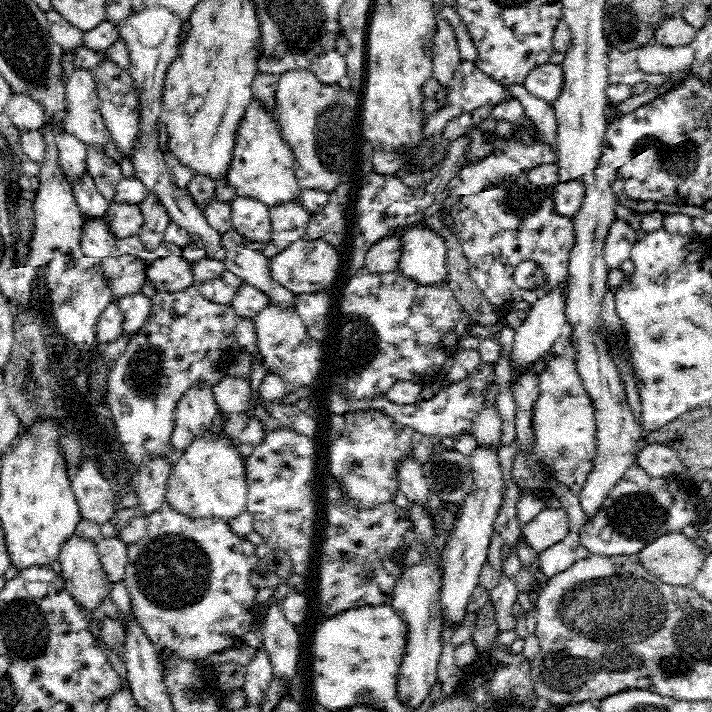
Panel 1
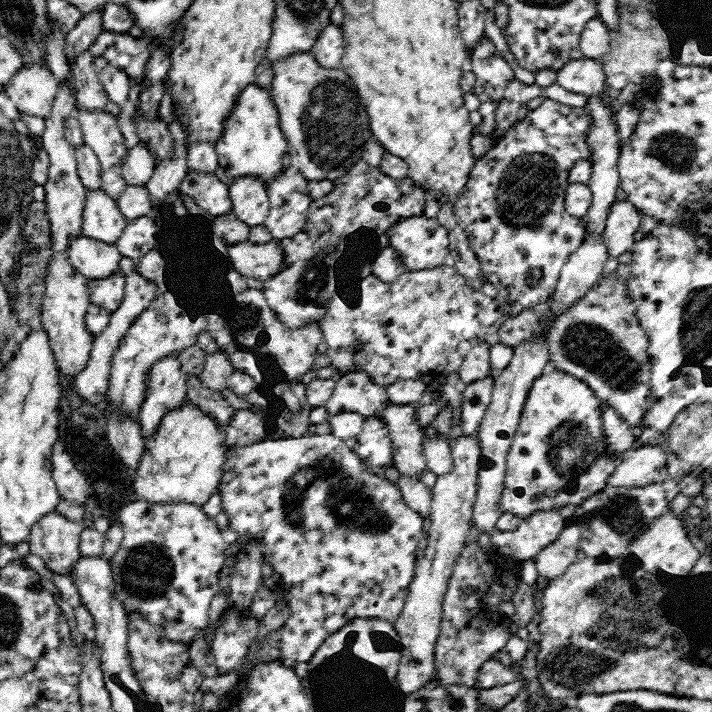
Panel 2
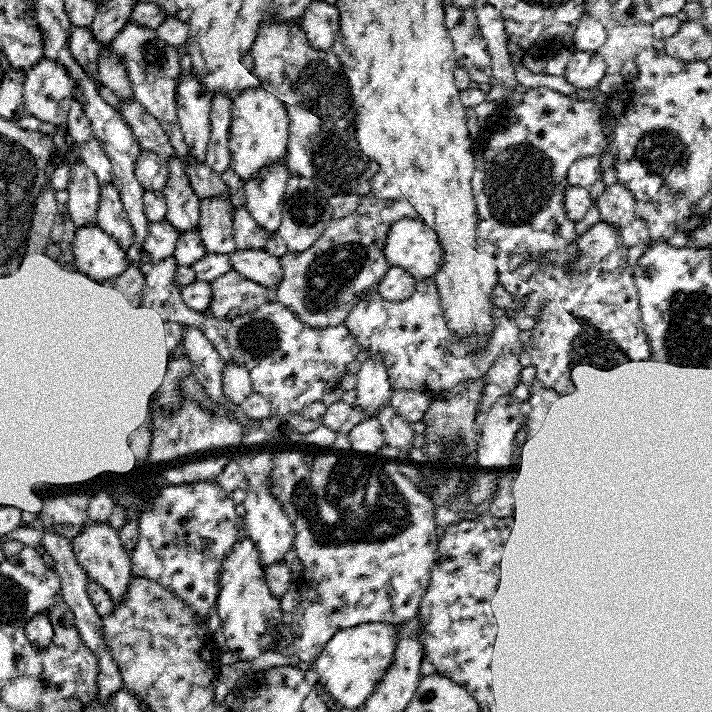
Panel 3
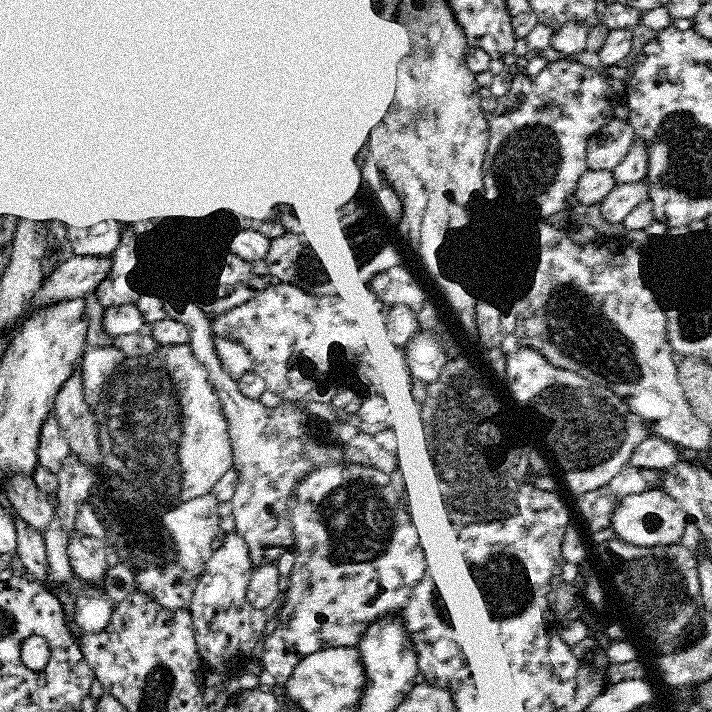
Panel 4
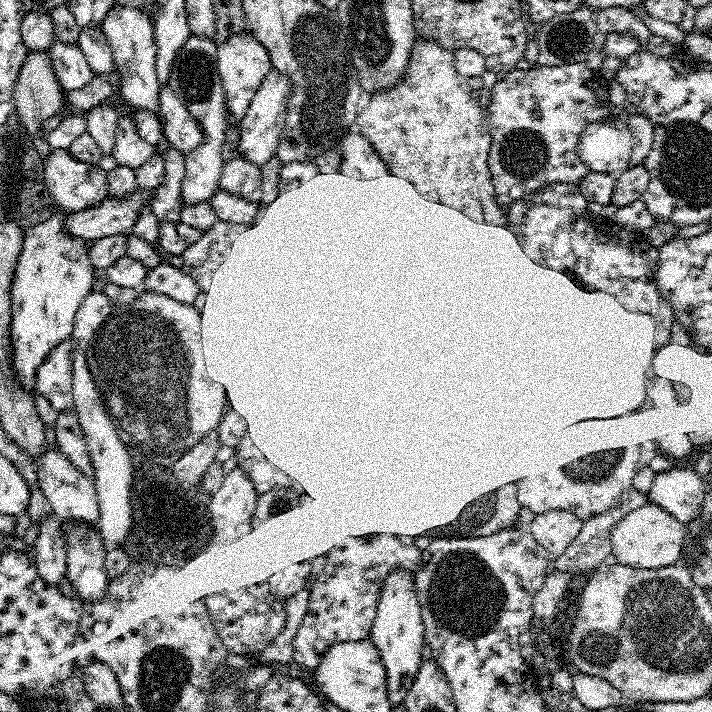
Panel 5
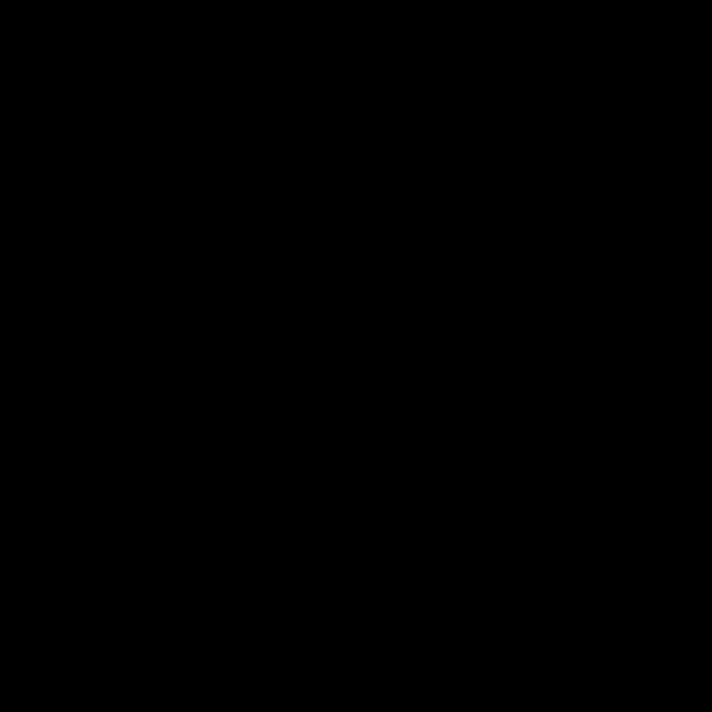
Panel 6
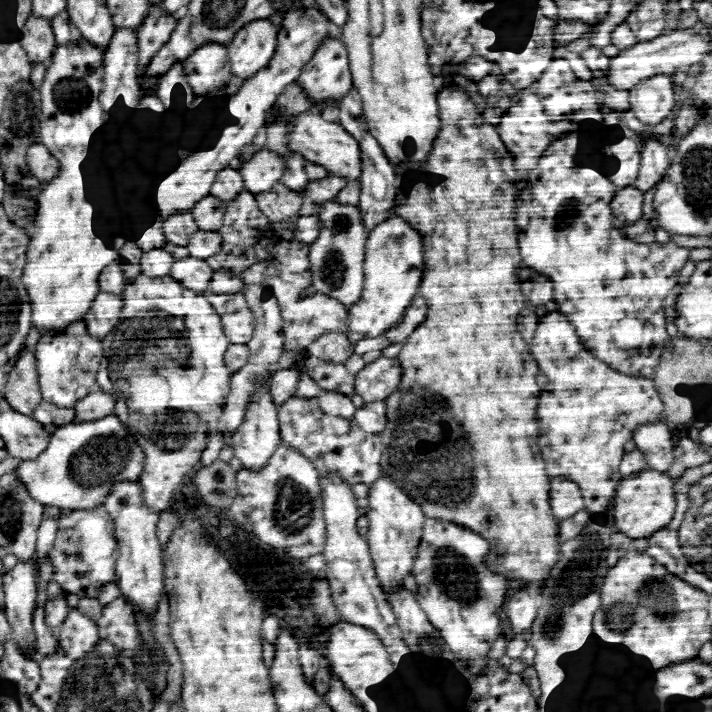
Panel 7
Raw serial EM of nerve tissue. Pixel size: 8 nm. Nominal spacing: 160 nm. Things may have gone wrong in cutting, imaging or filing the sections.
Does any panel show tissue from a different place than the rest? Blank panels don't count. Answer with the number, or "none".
none

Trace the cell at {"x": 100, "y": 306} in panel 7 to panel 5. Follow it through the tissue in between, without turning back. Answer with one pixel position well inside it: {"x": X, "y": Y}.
{"x": 96, "y": 309}

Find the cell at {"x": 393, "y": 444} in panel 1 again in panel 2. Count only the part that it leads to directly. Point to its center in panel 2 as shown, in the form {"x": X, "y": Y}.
{"x": 374, "y": 445}

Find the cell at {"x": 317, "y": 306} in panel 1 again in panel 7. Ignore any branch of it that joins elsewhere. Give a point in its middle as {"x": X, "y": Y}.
{"x": 281, "y": 204}

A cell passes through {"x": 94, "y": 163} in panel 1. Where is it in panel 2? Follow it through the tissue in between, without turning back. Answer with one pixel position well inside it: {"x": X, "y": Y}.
{"x": 101, "y": 132}

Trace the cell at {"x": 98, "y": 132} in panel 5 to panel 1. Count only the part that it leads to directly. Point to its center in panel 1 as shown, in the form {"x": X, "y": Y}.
{"x": 98, "y": 243}

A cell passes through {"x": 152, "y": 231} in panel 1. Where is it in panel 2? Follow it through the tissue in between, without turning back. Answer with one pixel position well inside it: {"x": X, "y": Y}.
{"x": 167, "y": 178}

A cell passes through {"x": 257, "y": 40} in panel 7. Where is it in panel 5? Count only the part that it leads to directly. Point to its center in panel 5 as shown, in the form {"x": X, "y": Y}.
{"x": 244, "y": 63}

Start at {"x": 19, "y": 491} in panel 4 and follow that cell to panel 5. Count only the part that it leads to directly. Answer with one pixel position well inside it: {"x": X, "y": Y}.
{"x": 16, "y": 409}

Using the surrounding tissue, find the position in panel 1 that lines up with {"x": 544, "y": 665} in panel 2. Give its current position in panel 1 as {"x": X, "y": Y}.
{"x": 548, "y": 662}

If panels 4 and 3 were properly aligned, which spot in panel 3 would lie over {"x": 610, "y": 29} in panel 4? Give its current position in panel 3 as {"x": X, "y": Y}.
{"x": 592, "y": 47}

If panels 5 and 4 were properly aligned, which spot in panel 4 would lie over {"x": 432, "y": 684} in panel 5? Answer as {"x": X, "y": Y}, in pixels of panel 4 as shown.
{"x": 426, "y": 688}

